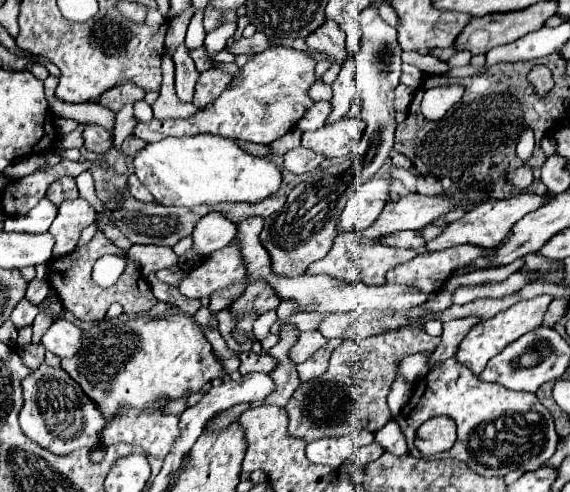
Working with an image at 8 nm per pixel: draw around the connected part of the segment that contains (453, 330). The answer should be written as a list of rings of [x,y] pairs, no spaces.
[[[477,315],[471,317],[463,317],[463,319],[453,319],[453,321],[445,321],[443,323],[443,335],[441,335],[441,343],[439,347],[433,351],[429,367],[433,367],[435,363],[441,363],[443,359],[449,359],[455,355],[457,345],[463,341],[463,337],[469,333],[469,329],[473,325],[477,325],[481,319]]]

